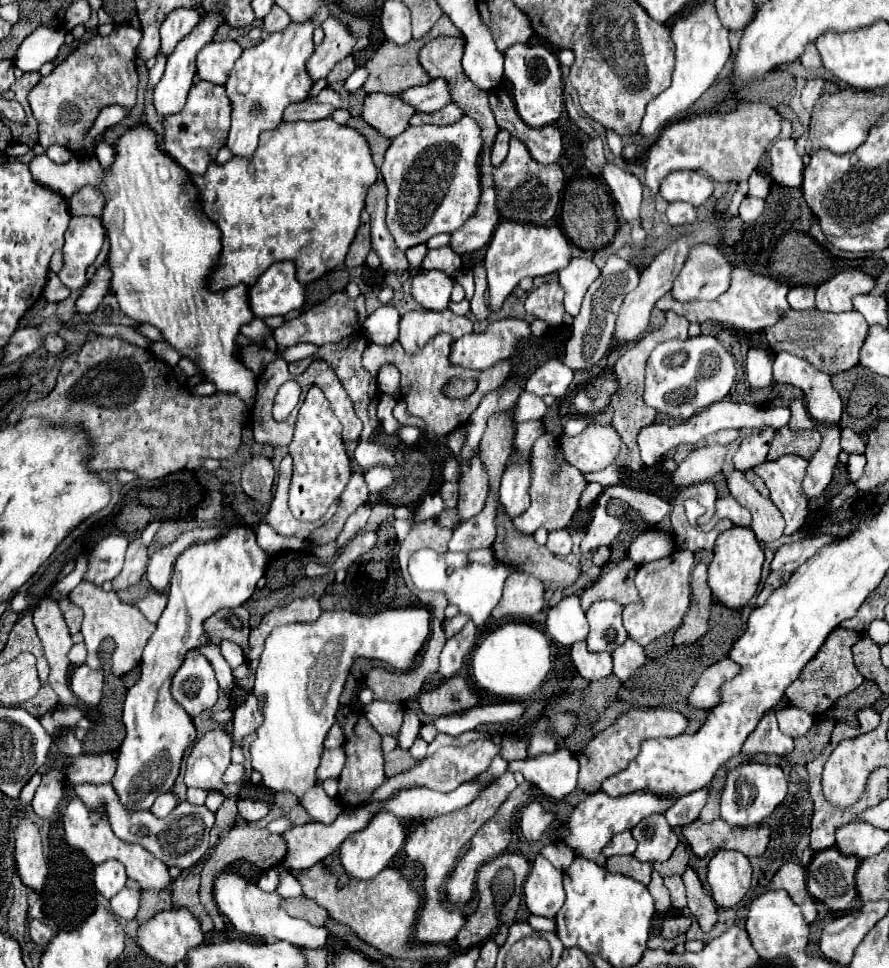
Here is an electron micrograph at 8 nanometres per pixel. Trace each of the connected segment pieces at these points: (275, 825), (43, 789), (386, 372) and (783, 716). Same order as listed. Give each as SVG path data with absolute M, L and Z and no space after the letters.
M280 817L280 819L272 821L272 823L268 823L268 829L274 831L274 833L284 833L284 831L292 829L294 825L296 825L296 823L294 823L290 817Z
M50 771L48 775L42 777L42 783L34 795L32 809L38 817L52 817L60 799L62 799L62 787L64 787L64 777L60 771Z
M386 363L377 375L379 389L391 395L394 399L400 397L400 373L391 363Z
M792 705L776 709L776 717L778 717L780 731L794 737L794 739L808 733L808 729L814 725L814 717L810 713L802 711L802 709L796 709Z

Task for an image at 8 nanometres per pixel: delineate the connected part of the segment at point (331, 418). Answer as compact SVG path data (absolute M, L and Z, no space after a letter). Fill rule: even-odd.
M314 387L312 391L308 391L298 411L296 431L290 443L290 455L294 459L294 475L290 483L290 511L300 521L320 519L326 509L340 497L348 483L352 469L340 433L342 425L332 413L328 399L320 391L320 387Z

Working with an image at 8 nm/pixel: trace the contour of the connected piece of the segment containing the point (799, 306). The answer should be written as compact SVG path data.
M792 287L788 293L788 303L796 311L806 311L806 309L816 309L814 305L814 289L812 287Z

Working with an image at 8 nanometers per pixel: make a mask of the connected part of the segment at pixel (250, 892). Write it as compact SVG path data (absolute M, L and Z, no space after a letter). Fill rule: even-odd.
M232 871L220 873L220 877L216 879L216 885L214 885L214 897L216 897L220 913L224 913L240 933L256 935L256 937L262 937L268 941L280 941L282 939L282 941L288 941L296 947L320 949L326 945L326 939L328 939L326 927L318 927L318 925L312 925L304 919L290 917L288 913L284 913L284 909L280 909L280 905L278 905L280 895L276 891L264 893L262 889L258 889L256 885L248 883L246 879L242 879L240 875L236 875Z

